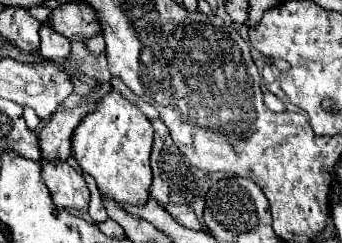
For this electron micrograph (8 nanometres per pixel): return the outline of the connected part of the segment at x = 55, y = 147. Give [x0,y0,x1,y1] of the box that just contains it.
[39,102,95,162]

